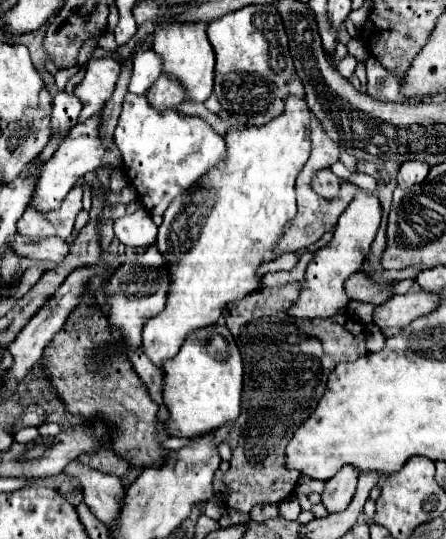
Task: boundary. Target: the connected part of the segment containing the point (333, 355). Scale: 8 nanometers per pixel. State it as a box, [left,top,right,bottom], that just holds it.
[215,284,367,512]

